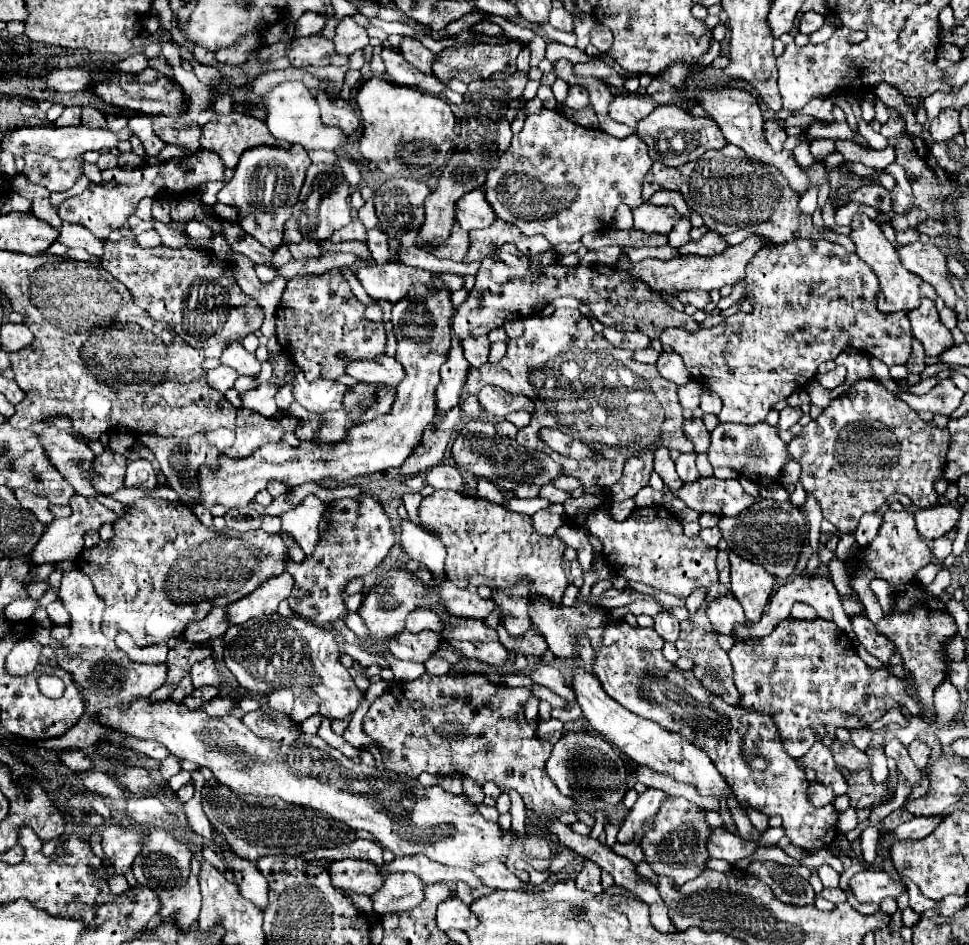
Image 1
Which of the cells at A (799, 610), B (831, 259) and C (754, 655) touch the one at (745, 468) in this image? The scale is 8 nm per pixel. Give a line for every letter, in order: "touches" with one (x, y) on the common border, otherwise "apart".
A: apart
B: touches (741, 423)
C: apart

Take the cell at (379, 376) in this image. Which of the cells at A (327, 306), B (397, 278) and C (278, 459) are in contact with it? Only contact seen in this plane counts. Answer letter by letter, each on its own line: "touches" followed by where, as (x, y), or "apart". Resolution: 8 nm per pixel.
A: touches (361, 357)
B: apart
C: touches (403, 370)

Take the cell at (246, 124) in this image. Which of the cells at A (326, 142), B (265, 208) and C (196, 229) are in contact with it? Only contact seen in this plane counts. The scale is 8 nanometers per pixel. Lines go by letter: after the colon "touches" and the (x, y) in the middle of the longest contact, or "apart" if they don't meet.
A: touches (274, 136)
B: touches (261, 145)
C: apart

